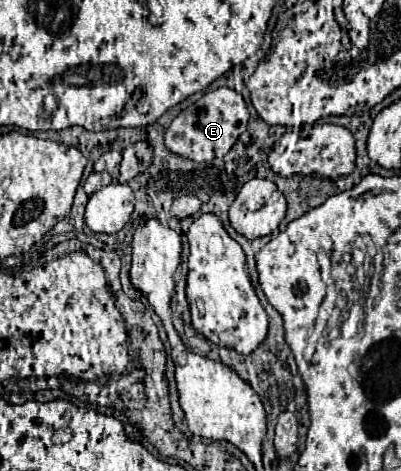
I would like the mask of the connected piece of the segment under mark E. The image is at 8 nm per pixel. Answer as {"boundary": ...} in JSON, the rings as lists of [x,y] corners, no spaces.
{"boundary":[[[218,88],[212,92],[206,92],[200,100],[190,104],[186,110],[182,110],[166,130],[166,148],[174,154],[180,154],[184,158],[190,158],[194,162],[208,162],[214,158],[222,158],[228,154],[228,150],[234,146],[238,136],[246,130],[248,124],[248,108],[242,98],[232,88]]]}

